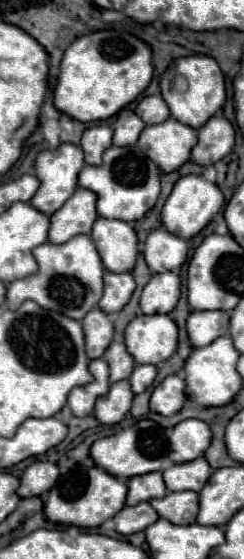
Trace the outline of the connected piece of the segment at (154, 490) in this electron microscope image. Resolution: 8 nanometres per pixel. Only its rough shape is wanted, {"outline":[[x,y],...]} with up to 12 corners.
{"outline":[[160,472],[128,480],[126,504],[166,496]]}

